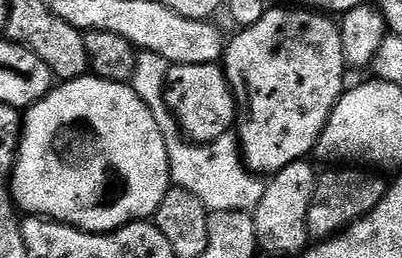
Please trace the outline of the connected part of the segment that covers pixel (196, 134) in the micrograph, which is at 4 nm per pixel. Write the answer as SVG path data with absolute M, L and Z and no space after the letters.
M207 65L170 66L165 78L165 103L175 117L181 134L191 143L210 143L230 134L237 122L237 102L225 76L224 66Z

